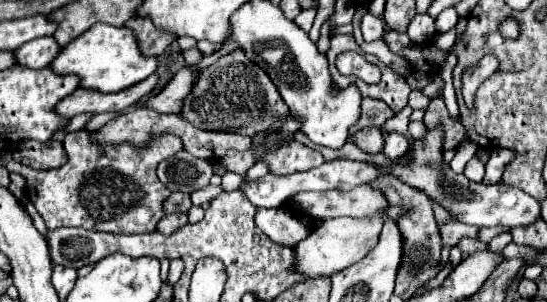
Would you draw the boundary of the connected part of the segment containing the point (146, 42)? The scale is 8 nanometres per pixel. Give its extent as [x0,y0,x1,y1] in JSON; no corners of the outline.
[125,16,175,58]

